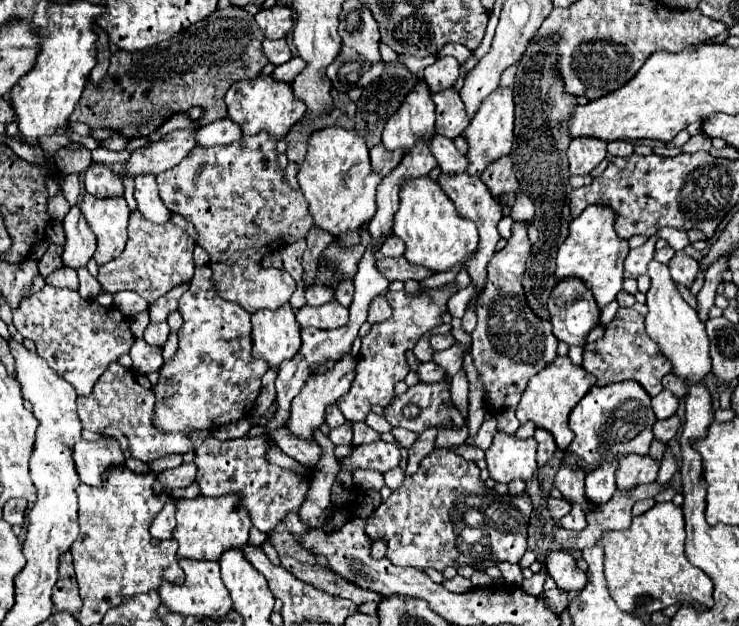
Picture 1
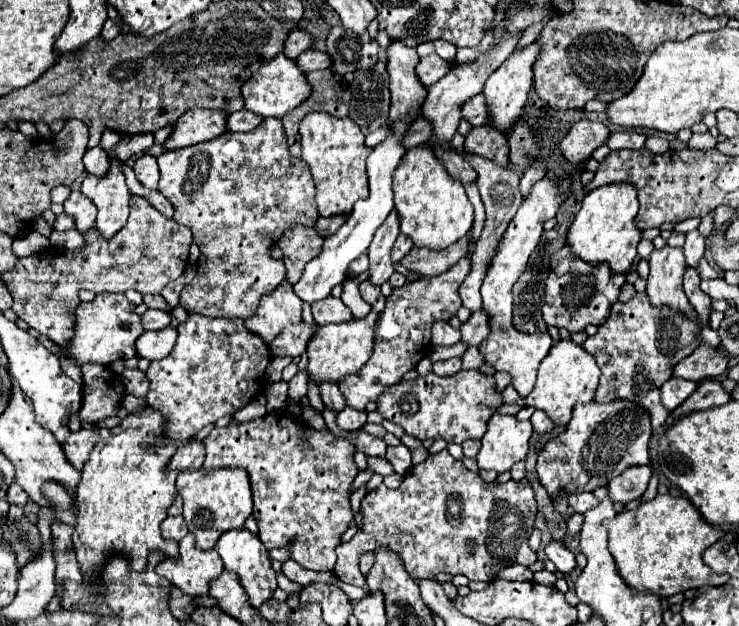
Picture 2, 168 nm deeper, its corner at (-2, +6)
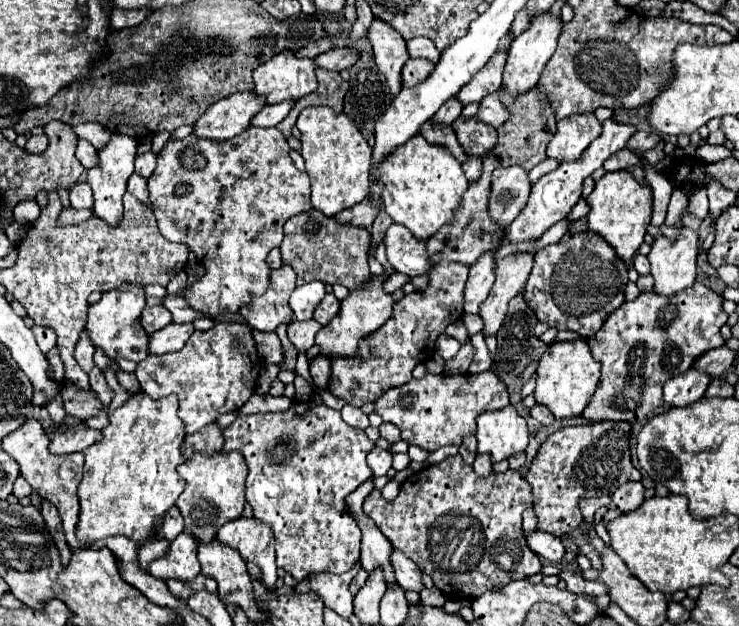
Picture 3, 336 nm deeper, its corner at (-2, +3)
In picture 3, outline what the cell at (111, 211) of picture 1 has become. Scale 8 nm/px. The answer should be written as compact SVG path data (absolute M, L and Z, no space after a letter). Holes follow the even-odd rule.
M112 134L110 142L98 150L98 164L88 170L86 182L94 190L94 214L98 214L106 224L118 226L122 220L122 196L126 192L126 182L134 172L134 158L136 158L136 140L126 134Z

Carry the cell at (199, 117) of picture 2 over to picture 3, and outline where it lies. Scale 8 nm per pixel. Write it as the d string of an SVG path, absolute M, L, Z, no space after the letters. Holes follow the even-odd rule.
M238 92L212 104L194 126L194 134L210 140L230 140L244 132L252 118L266 106L266 98L256 92Z

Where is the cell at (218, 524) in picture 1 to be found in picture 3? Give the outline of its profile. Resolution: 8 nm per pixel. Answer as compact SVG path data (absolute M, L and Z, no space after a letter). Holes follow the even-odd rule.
M194 452L192 458L178 468L178 472L186 482L182 494L176 500L176 508L184 518L184 532L190 532L196 540L206 544L216 536L222 524L242 516L246 504L244 480L248 468L240 452Z

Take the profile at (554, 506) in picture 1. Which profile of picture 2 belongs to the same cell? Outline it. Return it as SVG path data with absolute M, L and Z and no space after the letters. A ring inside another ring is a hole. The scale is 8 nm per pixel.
M580 493L580 495L570 495L568 497L568 503L570 507L576 511L576 513L586 513L588 509L592 509L596 505L592 493Z

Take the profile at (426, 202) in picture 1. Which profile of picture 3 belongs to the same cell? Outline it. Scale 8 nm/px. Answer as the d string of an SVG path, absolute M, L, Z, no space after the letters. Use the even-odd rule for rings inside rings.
M416 134L406 144L394 148L390 156L380 162L376 176L384 184L384 210L418 240L428 240L442 224L454 220L454 210L468 188L460 162L444 146L426 142L422 134Z

